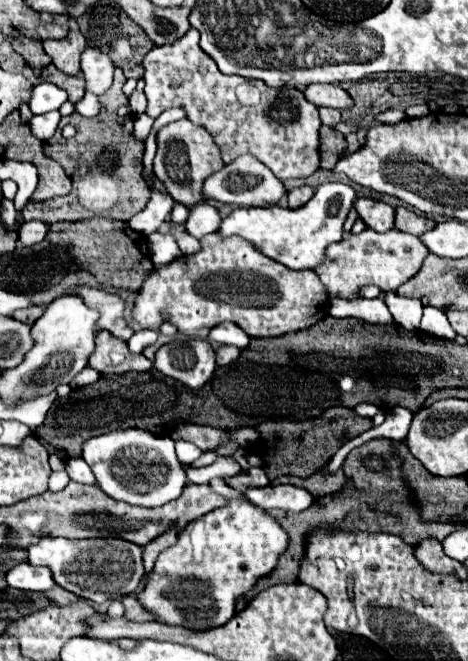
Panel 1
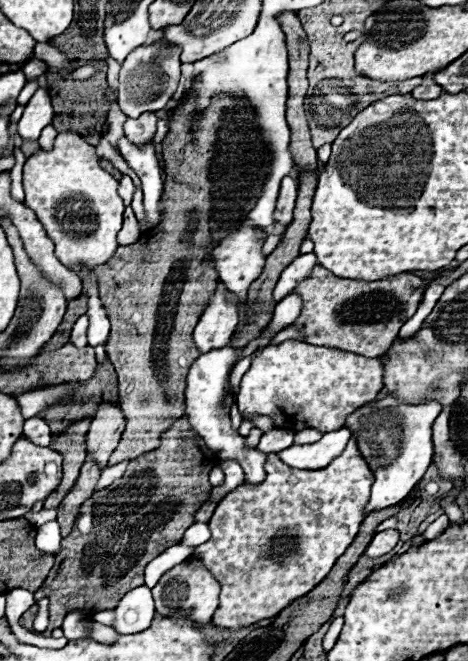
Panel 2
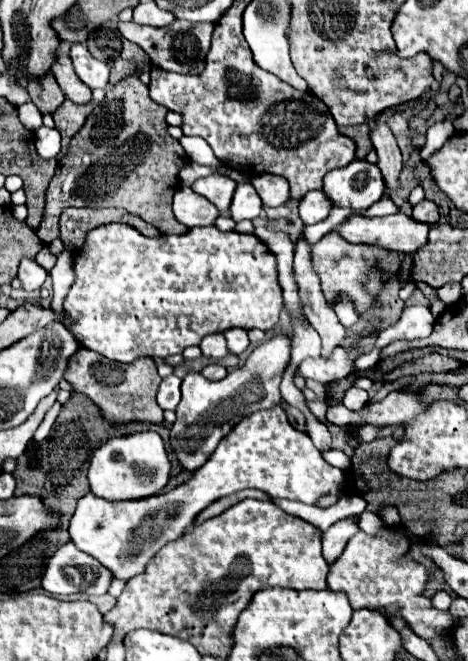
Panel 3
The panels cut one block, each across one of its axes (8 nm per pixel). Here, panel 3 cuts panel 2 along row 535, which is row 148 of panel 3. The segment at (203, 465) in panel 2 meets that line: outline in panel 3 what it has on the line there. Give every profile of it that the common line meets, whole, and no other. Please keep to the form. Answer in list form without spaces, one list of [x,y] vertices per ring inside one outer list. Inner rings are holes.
[[[128,76],[106,92],[104,102],[94,108],[82,130],[72,138],[68,154],[58,162],[56,174],[46,190],[44,218],[36,230],[44,244],[60,236],[58,216],[66,206],[124,208],[156,226],[162,234],[180,236],[188,232],[172,214],[172,196],[180,188],[178,172],[188,164],[188,154],[168,134],[166,114],[168,108],[150,98],[148,86],[138,76]],[[82,150],[88,150],[92,156],[88,168],[80,160]]]

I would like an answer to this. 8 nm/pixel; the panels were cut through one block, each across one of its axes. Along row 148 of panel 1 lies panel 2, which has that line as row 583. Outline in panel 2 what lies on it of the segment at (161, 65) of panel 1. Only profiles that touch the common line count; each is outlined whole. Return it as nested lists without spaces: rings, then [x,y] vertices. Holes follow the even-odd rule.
[[[354,436],[348,440],[344,452],[322,470],[290,468],[272,452],[266,454],[264,468],[266,480],[262,484],[240,486],[224,496],[208,522],[212,538],[194,550],[194,556],[204,562],[204,566],[222,586],[220,604],[212,618],[212,624],[218,630],[238,630],[266,618],[276,618],[292,600],[316,588],[344,554],[344,550],[352,544],[364,520],[362,510],[370,498],[370,486],[374,480],[372,470],[368,470],[368,462],[364,456],[360,456]]]

